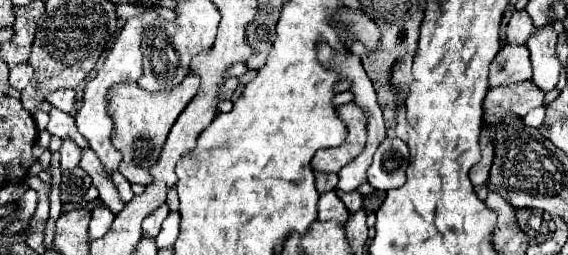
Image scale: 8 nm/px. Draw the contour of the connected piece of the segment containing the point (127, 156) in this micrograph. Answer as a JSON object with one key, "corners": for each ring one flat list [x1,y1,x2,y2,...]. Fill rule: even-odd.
{"corners":[[189,74,175,90,169,92,147,92,137,84,117,84,109,92,109,112,115,120,113,144,123,154,119,170,129,182,143,186,153,182,151,166,153,162,157,162,171,126,185,110,187,102,191,102,191,98,197,94,197,90,199,90,199,78,195,74]]}

